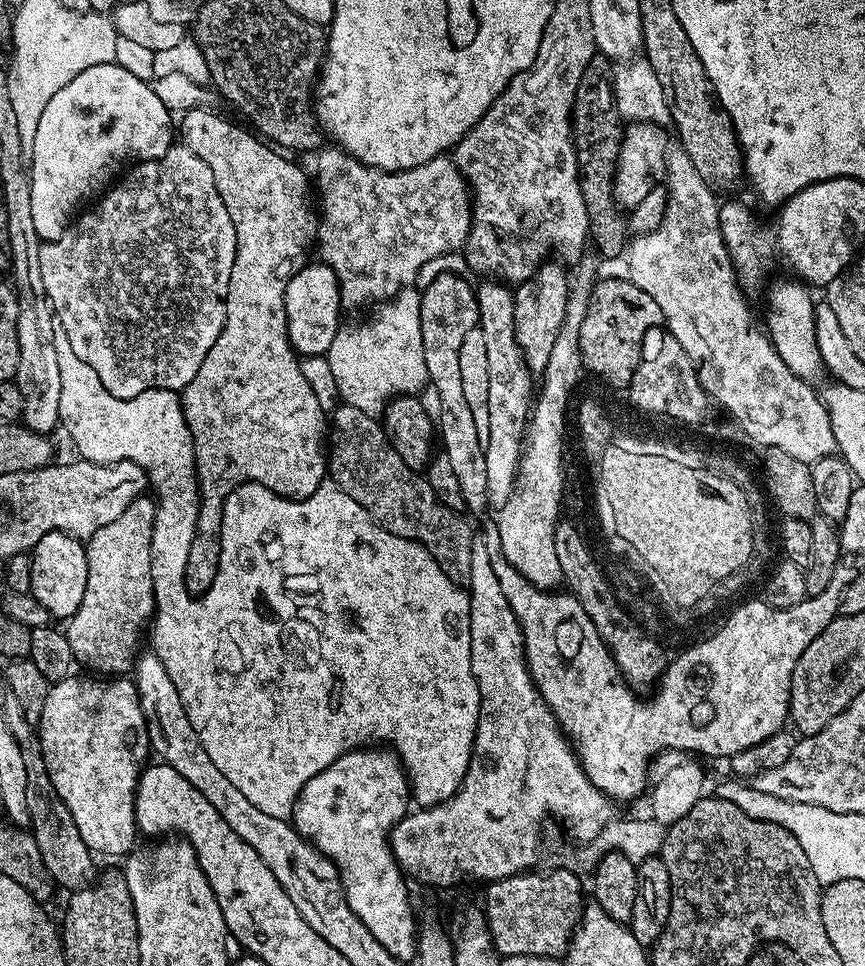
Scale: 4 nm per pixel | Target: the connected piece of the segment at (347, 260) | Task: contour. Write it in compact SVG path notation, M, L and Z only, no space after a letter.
M339 146L331 147L325 147L315 157L314 184L320 187L319 207L320 204L324 207L324 213L321 211L318 216L319 259L334 270L338 300L346 307L360 308L371 300L387 301L409 287L420 268L426 267L431 260L463 249L472 225L472 202L468 183L456 169L451 155L436 156L422 166L406 168L402 172L383 172L380 168L363 164Z

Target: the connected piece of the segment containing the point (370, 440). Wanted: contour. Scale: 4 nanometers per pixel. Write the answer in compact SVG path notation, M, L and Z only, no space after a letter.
M339 403L330 413L330 431L326 436L326 472L337 488L342 489L362 510L368 512L369 518L377 526L386 529L399 538L415 540L427 550L436 562L436 567L450 578L450 582L461 586L467 585L470 578L470 550L474 529L467 524L461 513L450 510L434 498L434 490L430 490L427 479L414 471L402 458L398 458L398 450L394 450L385 425L377 417L362 414L358 406Z

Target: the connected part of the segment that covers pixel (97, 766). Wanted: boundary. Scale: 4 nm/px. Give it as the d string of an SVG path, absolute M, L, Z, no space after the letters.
M73 674L57 684L51 685L42 706L38 735L42 746L42 758L58 798L70 810L82 842L86 842L89 852L104 856L124 858L137 847L136 788L140 785L142 763L150 756L148 727L143 717L138 690L128 678L88 678L79 680Z

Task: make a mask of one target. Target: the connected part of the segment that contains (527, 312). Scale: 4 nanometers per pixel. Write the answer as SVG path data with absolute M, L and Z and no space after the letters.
M545 262L531 274L525 275L520 285L515 285L512 293L514 302L514 338L522 350L522 358L528 371L542 374L546 371L546 362L550 362L550 354L554 350L554 338L558 338L558 330L562 330L562 322L566 318L566 302L570 287L570 272L560 262Z

